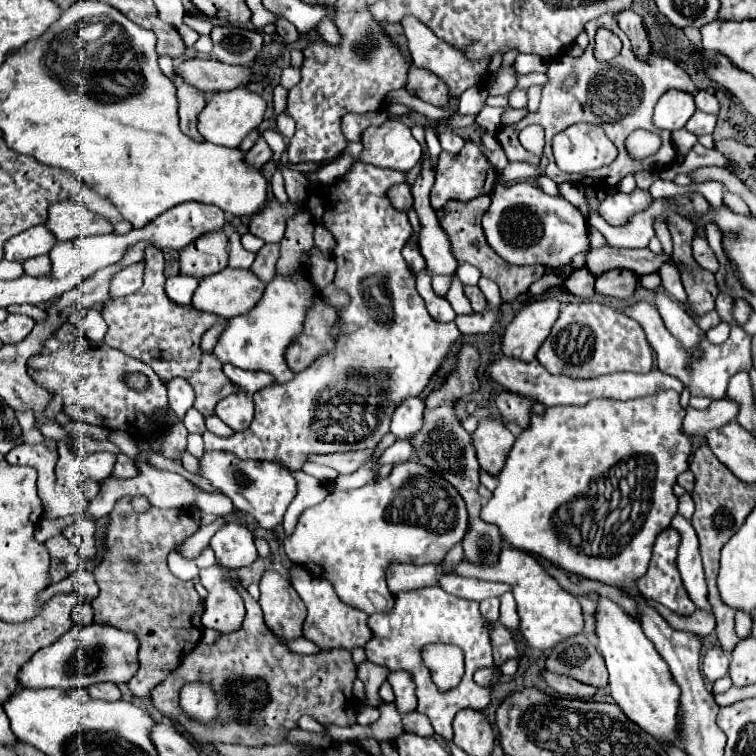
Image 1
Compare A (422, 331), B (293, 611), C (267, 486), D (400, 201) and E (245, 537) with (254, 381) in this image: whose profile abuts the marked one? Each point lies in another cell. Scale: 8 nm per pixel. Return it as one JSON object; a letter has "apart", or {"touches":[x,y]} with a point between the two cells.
{"A":{"touches":[263,388]},"B":"apart","C":"apart","D":"apart","E":"apart"}

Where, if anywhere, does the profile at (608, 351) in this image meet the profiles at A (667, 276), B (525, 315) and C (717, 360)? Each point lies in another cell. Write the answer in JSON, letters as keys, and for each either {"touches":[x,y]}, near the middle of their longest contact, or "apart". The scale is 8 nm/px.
{"A":"apart","B":{"touches":[550,331]},"C":{"touches":[642,330]}}

